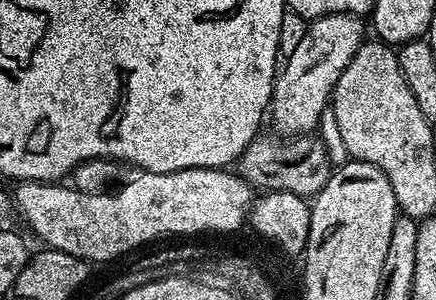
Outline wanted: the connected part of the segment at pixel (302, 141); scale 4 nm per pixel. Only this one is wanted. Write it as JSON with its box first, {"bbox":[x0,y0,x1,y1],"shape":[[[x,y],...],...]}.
{"bbox":[235,134,331,198],"shape":[[[297,134],[292,138],[272,135],[254,136],[252,142],[242,152],[241,157],[235,161],[236,175],[254,189],[261,188],[257,190],[290,192],[306,198],[316,197],[331,175],[329,156],[325,153],[324,142],[316,140],[316,135],[313,134]]]}

